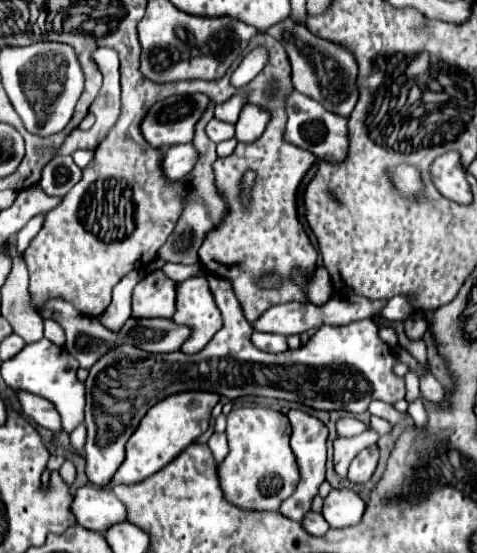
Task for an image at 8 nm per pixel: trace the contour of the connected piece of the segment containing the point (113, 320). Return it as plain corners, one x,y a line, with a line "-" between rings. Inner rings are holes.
132,271
114,287
112,303
108,305
108,309
102,315
102,323
106,327
112,327
112,331
118,331
122,327
122,323
130,317
130,297
132,297
134,286
140,279
142,279
142,275
138,271

